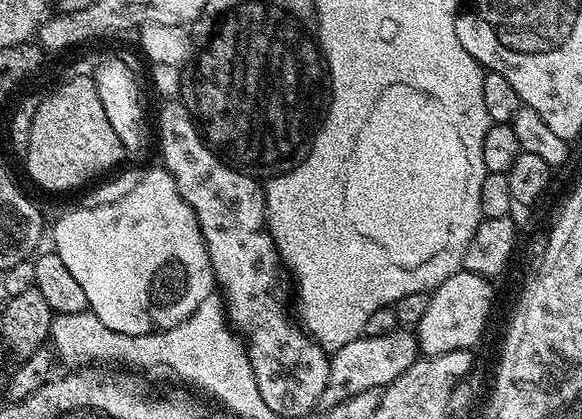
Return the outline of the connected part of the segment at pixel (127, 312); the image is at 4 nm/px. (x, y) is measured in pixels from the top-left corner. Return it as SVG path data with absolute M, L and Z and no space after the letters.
M166 171L158 172L141 174L139 182L124 197L117 198L115 205L95 205L92 207L91 213L87 211L67 213L55 225L53 252L59 256L61 263L65 263L65 267L69 267L73 279L77 279L77 283L81 283L81 288L85 290L88 310L95 313L97 319L101 319L101 323L105 323L105 327L113 327L115 333L141 335L142 333L157 333L161 329L173 327L189 315L193 315L193 311L197 311L197 303L201 303L201 299L212 296L213 290L216 288L215 276L209 263L209 251L205 247L205 239L201 235L197 215L193 215L193 207L189 207L189 203L185 203L185 199L180 197L177 183L171 180Z

